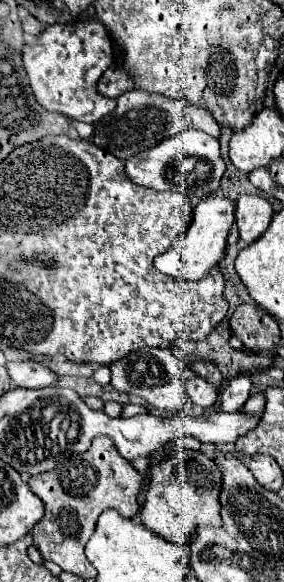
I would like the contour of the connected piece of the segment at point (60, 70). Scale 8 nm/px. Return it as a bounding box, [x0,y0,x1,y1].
[20,16,116,124]

